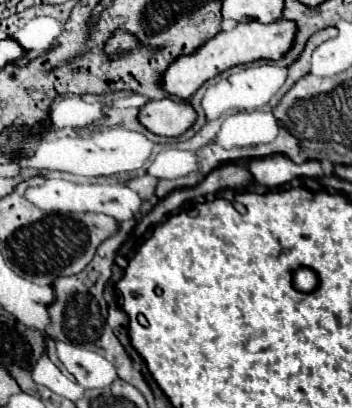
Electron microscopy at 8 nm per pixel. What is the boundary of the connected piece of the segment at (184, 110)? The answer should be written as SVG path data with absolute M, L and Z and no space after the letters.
M152 100L140 108L140 122L154 134L180 136L196 122L196 110L182 100Z

